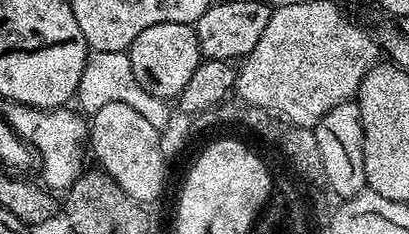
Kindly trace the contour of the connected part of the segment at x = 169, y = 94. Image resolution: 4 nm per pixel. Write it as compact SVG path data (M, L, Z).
M190 23L150 25L150 29L142 29L142 33L134 37L127 54L138 85L152 95L167 101L179 97L182 89L186 89L186 81L194 77L194 69L198 69L202 61L196 28Z

